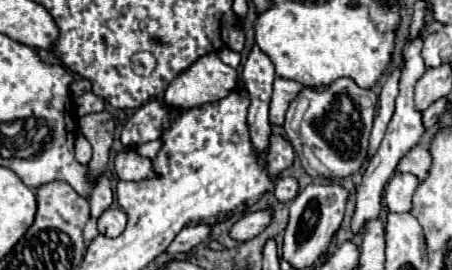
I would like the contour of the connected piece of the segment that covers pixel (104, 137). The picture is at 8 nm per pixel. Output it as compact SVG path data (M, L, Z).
M101 111L101 113L81 117L79 129L87 137L87 141L93 145L93 159L89 161L89 175L99 177L107 169L115 121L107 111Z

